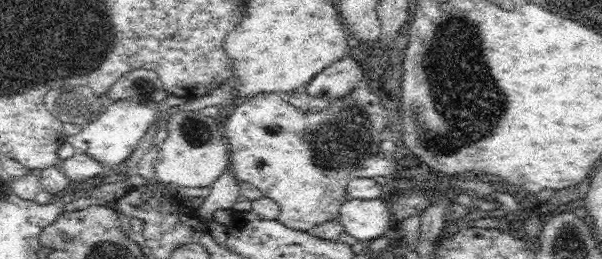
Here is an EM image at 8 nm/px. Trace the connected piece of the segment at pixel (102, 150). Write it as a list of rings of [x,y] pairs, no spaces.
[[[134,99],[106,100],[97,118],[91,120],[78,134],[65,136],[64,141],[70,143],[77,152],[85,152],[104,164],[106,170],[112,171],[119,163],[129,159],[148,127],[157,118],[157,112],[167,105],[165,103],[141,103]]]

